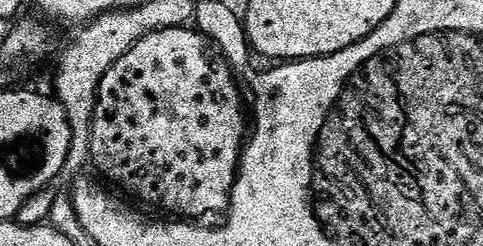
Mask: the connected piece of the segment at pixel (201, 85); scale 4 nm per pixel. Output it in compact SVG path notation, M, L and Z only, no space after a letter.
M182 27L180 29L160 29L155 31L151 35L147 35L143 39L139 39L139 43L135 43L135 47L131 47L131 51L127 51L127 55L123 55L123 59L119 59L111 67L111 71L107 71L107 75L103 75L101 80L101 86L97 92L97 106L95 107L95 115L93 116L93 134L91 135L91 147L93 152L91 154L92 164L97 164L97 169L106 177L104 180L106 182L114 181L121 189L126 189L133 197L138 197L141 201L146 201L149 205L154 205L157 209L162 209L165 215L172 215L177 219L205 219L208 213L218 213L218 215L224 214L229 207L229 196L233 193L233 184L237 182L237 174L239 172L239 166L241 164L241 151L245 148L245 142L247 140L247 105L241 102L241 89L237 86L237 81L235 78L234 70L230 69L228 64L224 60L215 58L209 54L210 42L206 40L202 34L198 33L196 28L193 27Z

